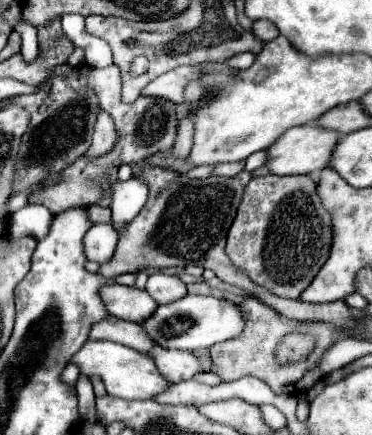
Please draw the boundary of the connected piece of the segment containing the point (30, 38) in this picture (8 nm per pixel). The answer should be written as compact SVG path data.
M24 20L20 22L20 26L16 26L16 30L22 34L22 58L26 58L28 62L36 60L38 56L38 40L36 40L36 30L26 24Z

